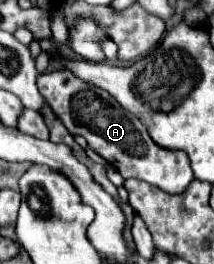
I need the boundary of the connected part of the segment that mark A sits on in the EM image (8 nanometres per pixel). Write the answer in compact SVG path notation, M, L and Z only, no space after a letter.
M68 70L40 74L38 90L70 134L82 134L88 140L88 146L108 164L112 164L124 178L140 178L168 194L182 194L182 190L186 190L194 180L186 154L156 146L150 140L144 124L134 114L122 110L122 106L118 106L118 102L106 90L82 82Z

